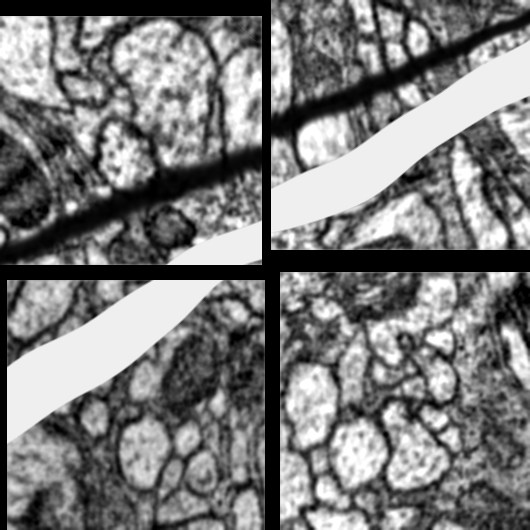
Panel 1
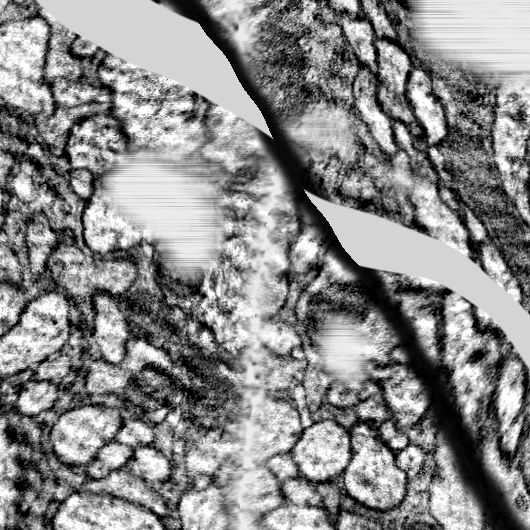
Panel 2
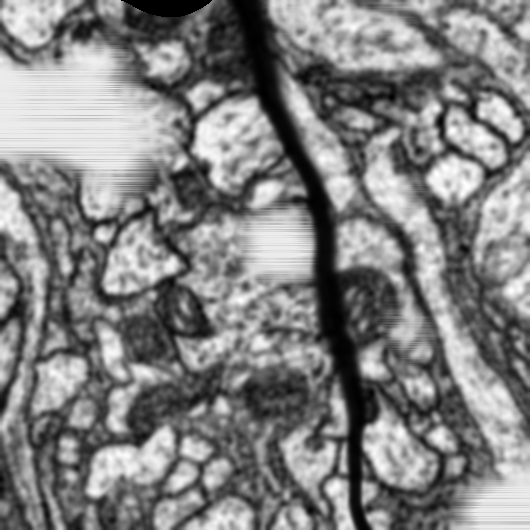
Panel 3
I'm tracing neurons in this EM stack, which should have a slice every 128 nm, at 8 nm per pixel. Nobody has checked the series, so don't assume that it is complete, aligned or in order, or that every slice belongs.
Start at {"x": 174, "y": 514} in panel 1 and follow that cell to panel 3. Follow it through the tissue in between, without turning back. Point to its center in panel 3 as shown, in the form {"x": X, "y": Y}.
{"x": 171, "y": 512}

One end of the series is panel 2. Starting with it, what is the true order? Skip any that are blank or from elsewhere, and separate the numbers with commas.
2, 1, 3

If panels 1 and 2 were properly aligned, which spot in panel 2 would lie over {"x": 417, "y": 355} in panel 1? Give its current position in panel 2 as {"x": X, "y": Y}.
{"x": 376, "y": 374}

